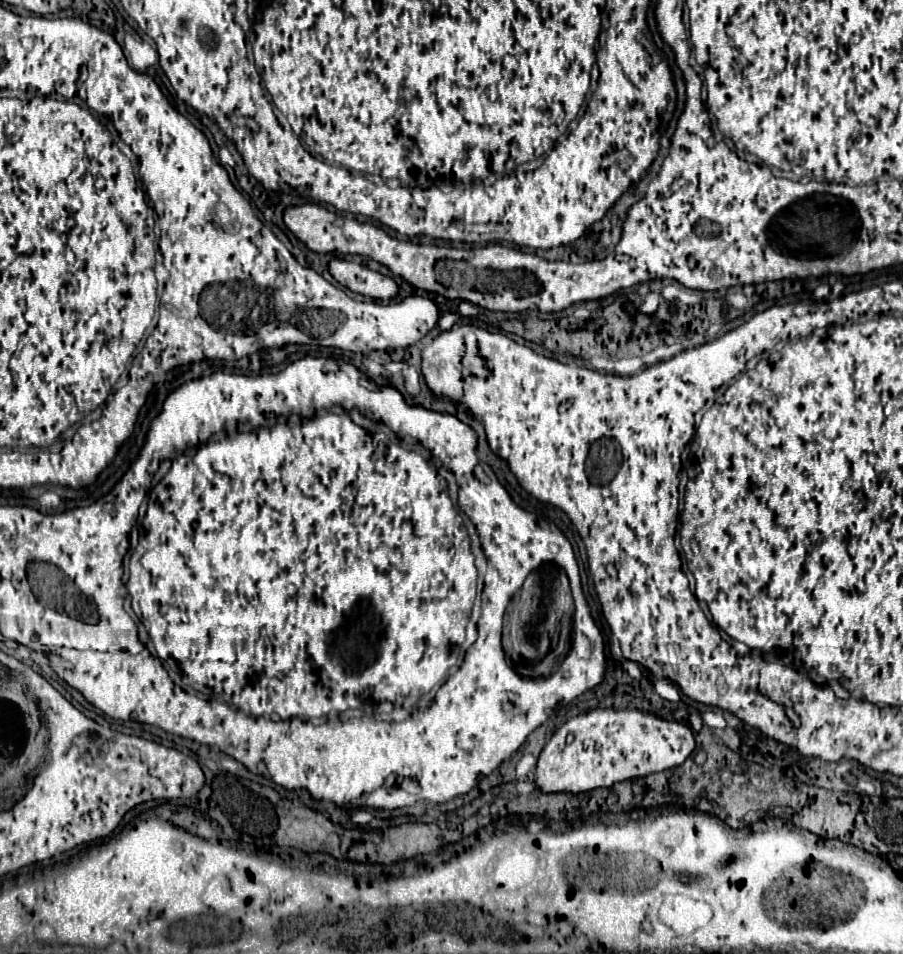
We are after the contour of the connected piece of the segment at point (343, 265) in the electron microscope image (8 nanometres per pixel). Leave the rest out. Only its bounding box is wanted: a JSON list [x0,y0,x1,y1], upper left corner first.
[330,259,398,299]

